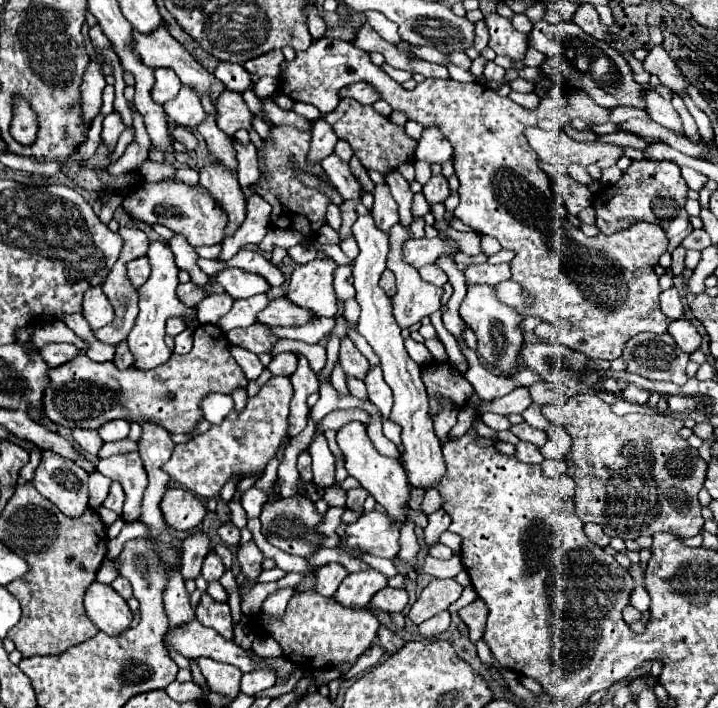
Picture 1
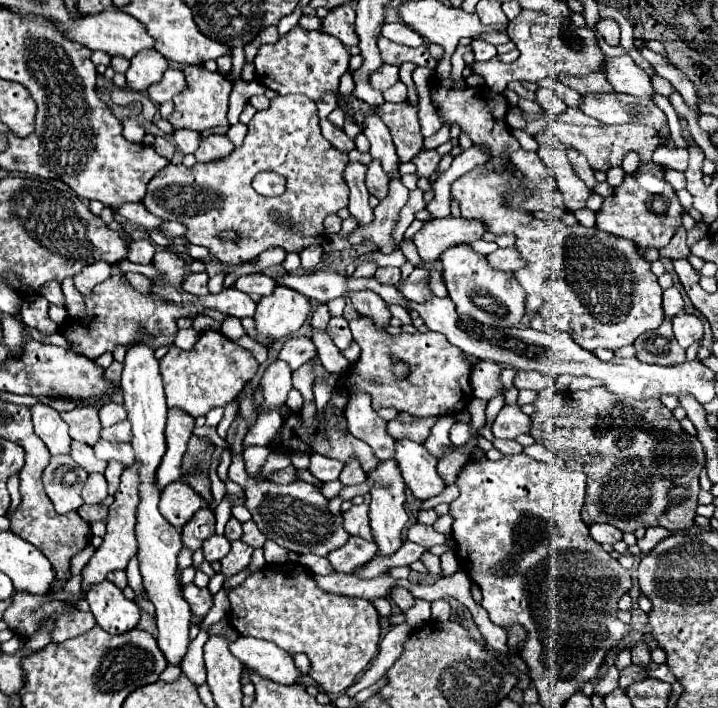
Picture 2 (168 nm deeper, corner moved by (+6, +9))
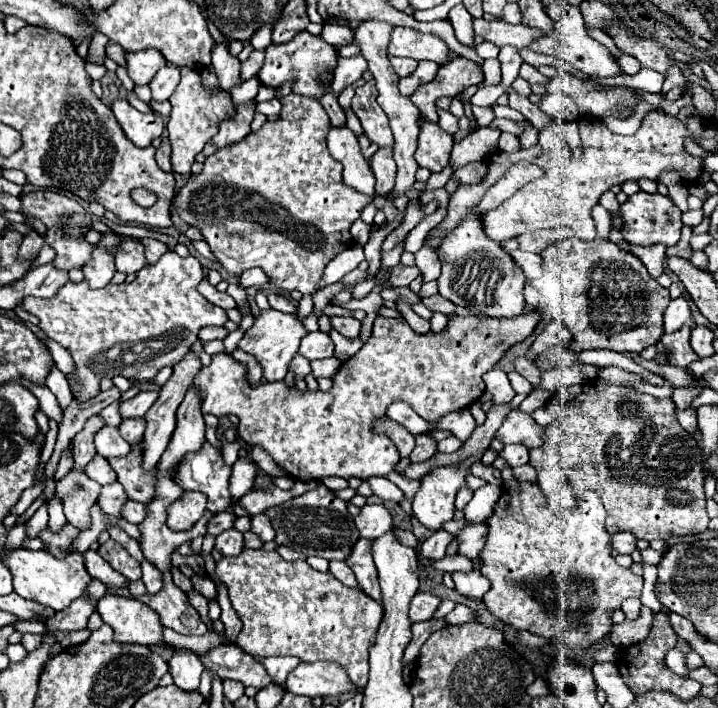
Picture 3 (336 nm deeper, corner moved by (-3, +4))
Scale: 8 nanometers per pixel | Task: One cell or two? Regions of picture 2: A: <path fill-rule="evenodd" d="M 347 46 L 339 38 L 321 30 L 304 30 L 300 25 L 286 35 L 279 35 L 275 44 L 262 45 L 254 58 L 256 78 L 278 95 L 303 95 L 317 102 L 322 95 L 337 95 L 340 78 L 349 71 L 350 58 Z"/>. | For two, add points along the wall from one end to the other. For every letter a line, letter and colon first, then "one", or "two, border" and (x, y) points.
A: one

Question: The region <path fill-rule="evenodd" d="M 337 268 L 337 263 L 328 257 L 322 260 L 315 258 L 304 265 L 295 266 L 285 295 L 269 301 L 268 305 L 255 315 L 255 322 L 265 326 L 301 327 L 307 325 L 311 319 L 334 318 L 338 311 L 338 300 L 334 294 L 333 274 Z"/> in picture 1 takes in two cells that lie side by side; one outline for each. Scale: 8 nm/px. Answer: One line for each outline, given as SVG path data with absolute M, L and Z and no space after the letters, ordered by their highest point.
M328 257L295 266L283 297L305 310L312 319L334 318L338 300L334 294L333 274L337 268L337 263Z
M283 296L269 301L268 305L255 315L255 322L265 326L301 327L307 325L311 319L311 315L305 310L293 306L293 303Z

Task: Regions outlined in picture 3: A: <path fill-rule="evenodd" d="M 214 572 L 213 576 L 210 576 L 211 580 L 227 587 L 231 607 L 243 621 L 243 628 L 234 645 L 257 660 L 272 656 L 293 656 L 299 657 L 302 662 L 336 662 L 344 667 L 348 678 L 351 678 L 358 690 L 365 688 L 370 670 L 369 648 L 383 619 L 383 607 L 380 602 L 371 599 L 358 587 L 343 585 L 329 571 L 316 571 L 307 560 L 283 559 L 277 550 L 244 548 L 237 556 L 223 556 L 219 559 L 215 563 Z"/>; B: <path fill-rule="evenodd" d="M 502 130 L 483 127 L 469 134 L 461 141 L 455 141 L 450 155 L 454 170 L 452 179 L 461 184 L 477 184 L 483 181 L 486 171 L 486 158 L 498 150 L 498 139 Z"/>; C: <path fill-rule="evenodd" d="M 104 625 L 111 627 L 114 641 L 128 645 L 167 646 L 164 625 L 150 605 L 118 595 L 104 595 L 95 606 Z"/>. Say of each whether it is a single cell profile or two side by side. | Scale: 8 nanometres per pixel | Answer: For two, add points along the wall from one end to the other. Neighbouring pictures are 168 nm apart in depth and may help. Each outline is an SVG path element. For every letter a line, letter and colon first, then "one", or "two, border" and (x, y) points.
A: one
B: two, border (485, 160), (472, 160), (454, 170)
C: one

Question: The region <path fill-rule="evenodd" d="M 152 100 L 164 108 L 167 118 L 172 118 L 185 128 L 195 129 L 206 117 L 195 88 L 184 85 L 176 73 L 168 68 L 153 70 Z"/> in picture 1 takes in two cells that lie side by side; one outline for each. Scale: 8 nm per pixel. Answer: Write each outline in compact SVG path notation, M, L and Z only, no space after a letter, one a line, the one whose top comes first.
M157 68L153 70L153 86L150 92L155 103L164 106L164 103L171 101L178 95L182 82L176 73L168 68Z
M189 85L180 86L178 95L171 101L164 103L164 112L167 118L172 118L185 128L195 129L206 117L205 109L201 104L201 96L198 96L195 88Z

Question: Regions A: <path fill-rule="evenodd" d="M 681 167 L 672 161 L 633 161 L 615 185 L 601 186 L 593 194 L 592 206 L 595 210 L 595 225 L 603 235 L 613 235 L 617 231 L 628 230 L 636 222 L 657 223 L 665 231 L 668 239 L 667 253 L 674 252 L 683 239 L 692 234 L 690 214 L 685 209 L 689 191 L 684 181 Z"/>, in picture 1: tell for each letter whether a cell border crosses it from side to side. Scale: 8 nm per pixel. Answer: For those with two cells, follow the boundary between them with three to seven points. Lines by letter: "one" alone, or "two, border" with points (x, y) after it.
A: one

